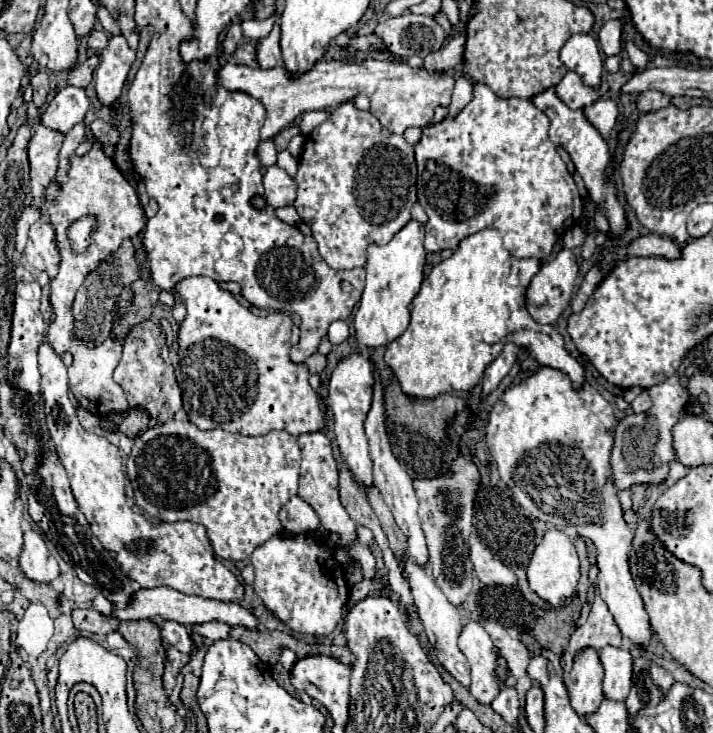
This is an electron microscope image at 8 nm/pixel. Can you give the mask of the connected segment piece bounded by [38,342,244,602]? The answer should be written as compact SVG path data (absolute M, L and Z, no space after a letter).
M42 342L38 346L38 362L42 376L42 398L44 398L44 420L50 438L56 446L60 462L70 478L70 488L80 504L80 510L90 522L94 536L112 552L126 576L146 588L168 586L184 594L196 594L202 598L216 598L222 602L236 602L244 594L242 582L222 566L212 552L206 538L206 530L196 522L158 522L152 524L142 514L128 506L122 472L122 456L116 446L106 438L86 432L76 416L76 408L68 398L68 368L56 350Z

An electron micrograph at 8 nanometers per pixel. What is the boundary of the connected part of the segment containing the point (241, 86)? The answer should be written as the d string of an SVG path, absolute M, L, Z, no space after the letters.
M364 58L342 62L316 62L312 70L300 76L290 76L284 66L262 70L240 64L226 64L218 70L220 84L228 90L240 90L260 100L266 108L266 124L260 130L260 140L274 138L284 126L292 124L300 114L324 108L336 108L352 100L356 94L370 98L370 112L394 134L404 134L410 126L424 128L438 106L448 106L454 90L454 76L448 72L428 72L426 68L410 68L408 64L392 64L390 60Z

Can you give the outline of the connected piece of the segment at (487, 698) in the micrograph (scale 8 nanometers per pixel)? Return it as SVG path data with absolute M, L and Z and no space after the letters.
M470 620L462 632L460 632L460 640L458 640L460 652L466 656L468 664L470 664L470 694L480 702L480 704L490 704L496 694L500 692L500 688L504 686L514 686L516 680L512 678L512 674L506 676L504 682L500 682L494 674L494 642L488 636L488 632L482 628L480 622Z

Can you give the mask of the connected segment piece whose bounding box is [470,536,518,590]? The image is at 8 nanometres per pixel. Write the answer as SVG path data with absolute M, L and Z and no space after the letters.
M470 536L470 560L474 564L474 574L484 586L504 586L518 590L516 574L494 558L494 554L474 536Z

